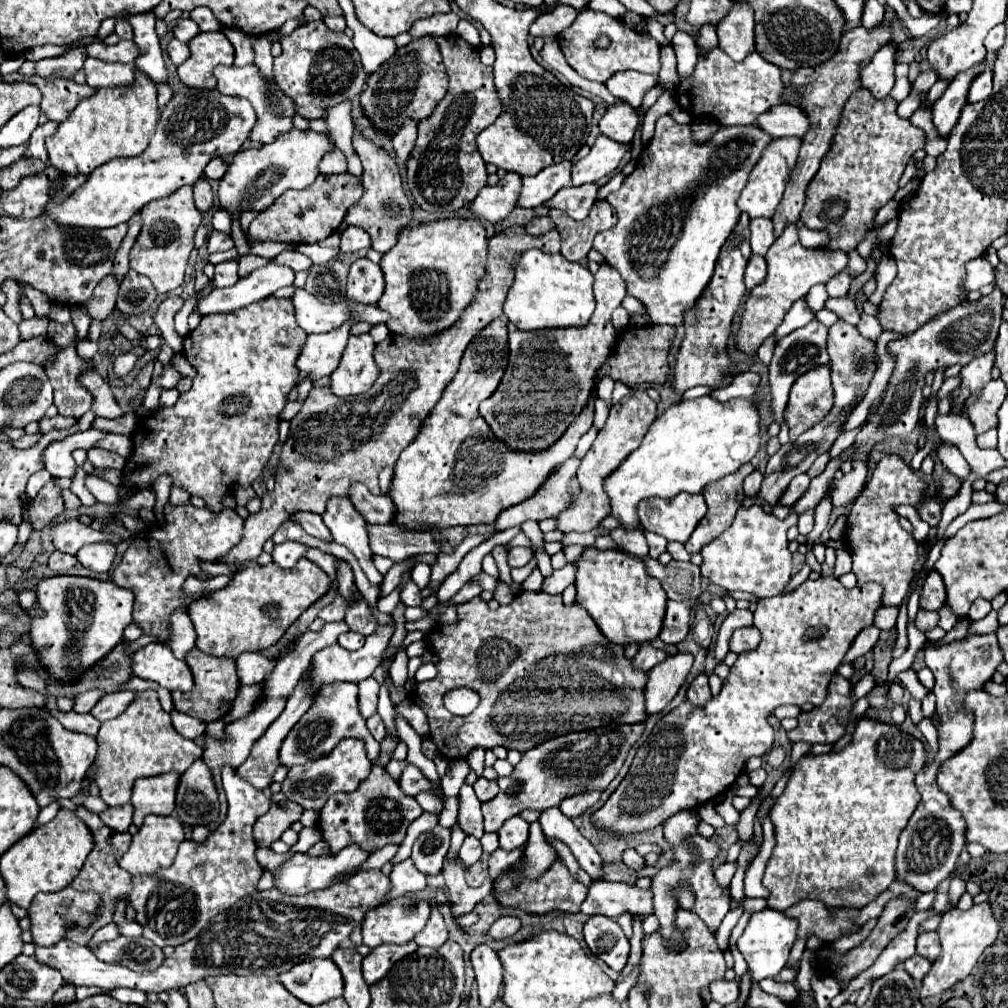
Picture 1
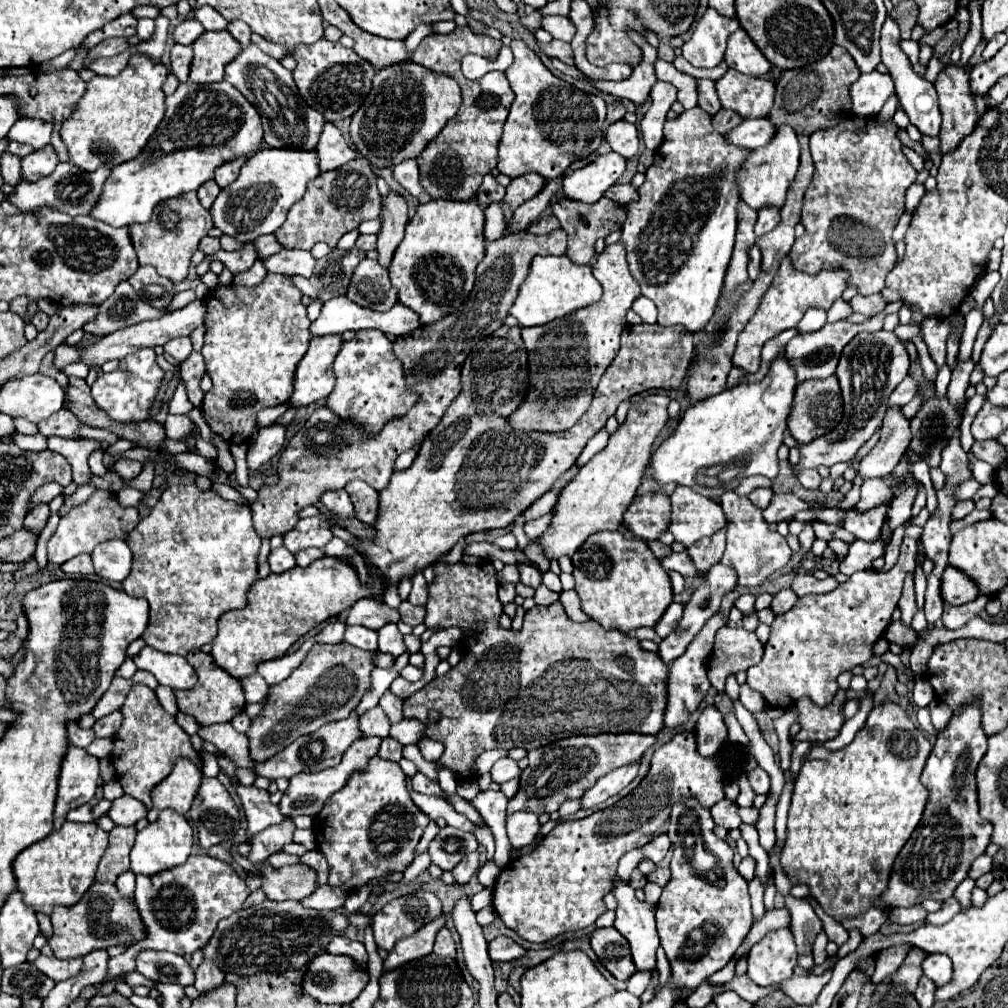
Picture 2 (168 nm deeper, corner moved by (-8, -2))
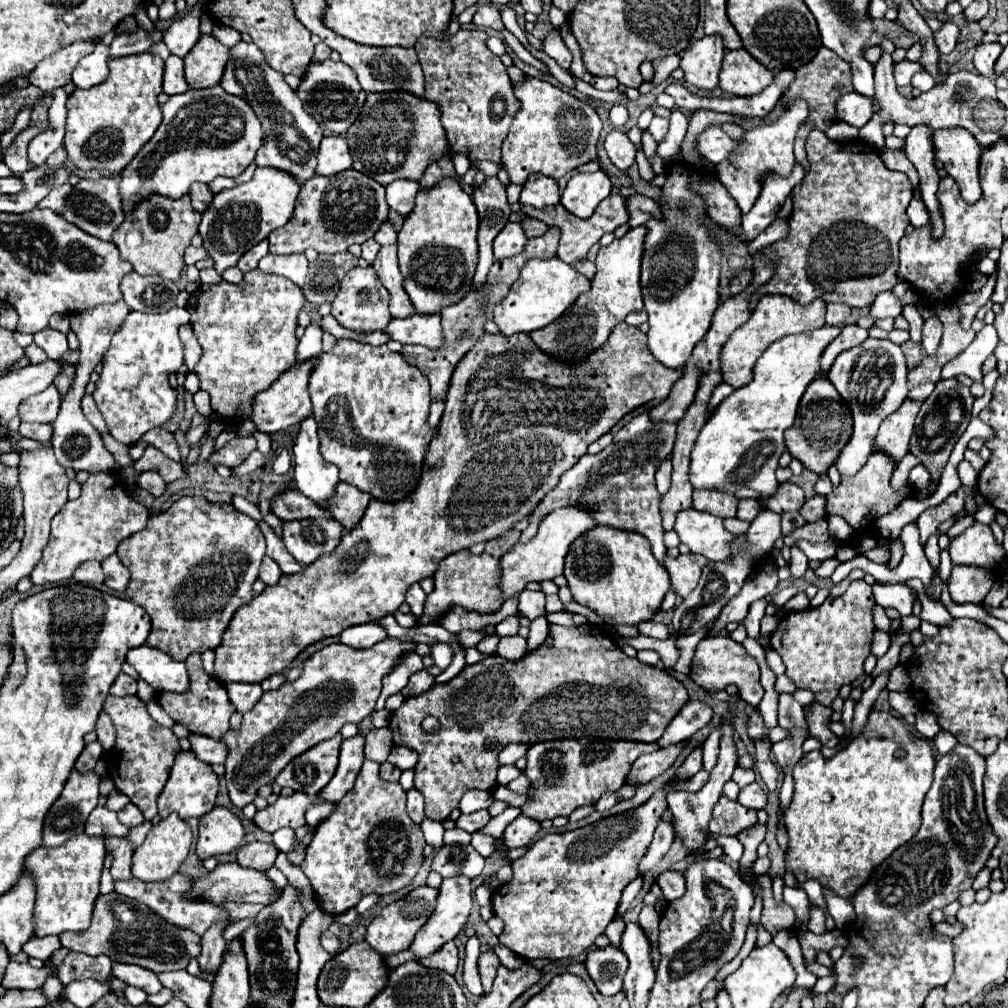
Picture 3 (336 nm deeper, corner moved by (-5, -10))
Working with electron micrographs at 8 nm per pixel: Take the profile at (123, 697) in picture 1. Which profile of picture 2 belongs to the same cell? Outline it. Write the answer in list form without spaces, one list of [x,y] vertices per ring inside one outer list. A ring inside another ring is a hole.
[[[116,710],[116,712],[112,712],[112,714],[108,714],[108,716],[100,718],[100,720],[96,720],[96,724],[94,724],[92,730],[94,730],[96,738],[110,738],[110,736],[114,736],[118,732],[120,724],[122,724],[122,714]]]

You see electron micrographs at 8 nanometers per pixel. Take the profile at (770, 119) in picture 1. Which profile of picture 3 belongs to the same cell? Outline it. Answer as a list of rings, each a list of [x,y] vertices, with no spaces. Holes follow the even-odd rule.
[[[711,126],[707,128],[699,138],[699,152],[703,154],[705,160],[719,164],[723,160],[727,160],[731,156],[731,152],[735,152],[741,146],[741,140],[733,140],[729,138],[719,126]]]

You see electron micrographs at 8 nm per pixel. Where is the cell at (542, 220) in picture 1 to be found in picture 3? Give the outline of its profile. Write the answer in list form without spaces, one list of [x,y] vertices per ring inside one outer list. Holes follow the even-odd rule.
[[[525,218],[523,222],[523,230],[525,230],[525,236],[527,238],[537,238],[537,236],[543,236],[547,232],[547,224],[543,224],[541,220],[533,220],[533,218]]]

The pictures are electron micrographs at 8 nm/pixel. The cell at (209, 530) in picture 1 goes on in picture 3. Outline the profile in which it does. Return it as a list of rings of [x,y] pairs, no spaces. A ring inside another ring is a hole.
[[[181,496],[169,510],[149,518],[143,532],[125,538],[117,556],[131,572],[127,598],[151,616],[147,646],[183,662],[193,652],[215,650],[231,616],[253,598],[253,582],[265,556],[263,532],[247,514],[229,502],[209,502],[201,496]],[[189,586],[191,606],[179,606],[181,590]]]

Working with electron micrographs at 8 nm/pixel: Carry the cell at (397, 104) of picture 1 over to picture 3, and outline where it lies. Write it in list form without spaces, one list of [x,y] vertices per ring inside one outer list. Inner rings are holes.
[[[405,90],[369,92],[367,102],[345,134],[353,168],[387,186],[393,180],[419,180],[427,164],[447,152],[439,104]]]

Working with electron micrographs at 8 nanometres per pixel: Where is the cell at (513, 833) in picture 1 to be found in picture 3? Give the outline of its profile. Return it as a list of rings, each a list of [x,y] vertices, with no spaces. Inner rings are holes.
[[[515,818],[507,828],[505,828],[505,844],[509,848],[521,848],[521,846],[529,846],[533,842],[533,838],[539,834],[541,826],[539,822],[531,820],[531,818]]]

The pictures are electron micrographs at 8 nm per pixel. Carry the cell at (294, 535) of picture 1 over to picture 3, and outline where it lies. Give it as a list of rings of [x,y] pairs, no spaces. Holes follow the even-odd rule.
[[[309,518],[285,522],[283,526],[283,544],[301,566],[315,562],[321,554],[333,552],[341,536],[343,526],[337,520]]]

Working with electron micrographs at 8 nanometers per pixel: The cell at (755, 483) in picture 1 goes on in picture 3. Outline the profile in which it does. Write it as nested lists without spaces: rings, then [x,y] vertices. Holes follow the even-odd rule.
[[[743,498],[743,500],[739,500],[739,504],[737,504],[737,518],[751,522],[751,520],[757,516],[759,508],[761,508],[761,502],[759,502],[759,500]]]

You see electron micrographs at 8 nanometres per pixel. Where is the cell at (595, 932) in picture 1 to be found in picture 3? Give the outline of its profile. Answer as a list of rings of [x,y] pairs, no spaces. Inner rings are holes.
[[[617,946],[591,948],[585,960],[587,972],[603,996],[613,996],[623,990],[623,974],[627,972],[627,956]]]

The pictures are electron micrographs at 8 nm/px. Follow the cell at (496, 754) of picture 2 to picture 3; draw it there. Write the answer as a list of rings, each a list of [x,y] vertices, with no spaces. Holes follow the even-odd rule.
[[[511,744],[511,746],[507,746],[507,748],[499,754],[499,764],[501,764],[501,766],[503,766],[503,764],[515,764],[521,756],[525,756],[527,748],[529,748],[529,746],[525,746],[525,744]]]

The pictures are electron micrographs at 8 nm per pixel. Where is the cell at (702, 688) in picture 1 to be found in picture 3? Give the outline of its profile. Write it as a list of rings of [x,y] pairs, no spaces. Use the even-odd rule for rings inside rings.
[[[695,746],[693,752],[685,758],[685,762],[677,768],[675,776],[685,776],[685,778],[691,778],[695,776],[699,770],[703,768],[703,746]]]

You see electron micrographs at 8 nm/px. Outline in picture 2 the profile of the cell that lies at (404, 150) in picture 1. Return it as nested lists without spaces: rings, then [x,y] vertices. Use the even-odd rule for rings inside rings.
[[[404,160],[404,162],[400,162],[398,166],[392,168],[392,176],[414,198],[418,198],[420,194],[424,194],[422,184],[420,184],[420,174],[418,174],[418,162],[416,160]]]

